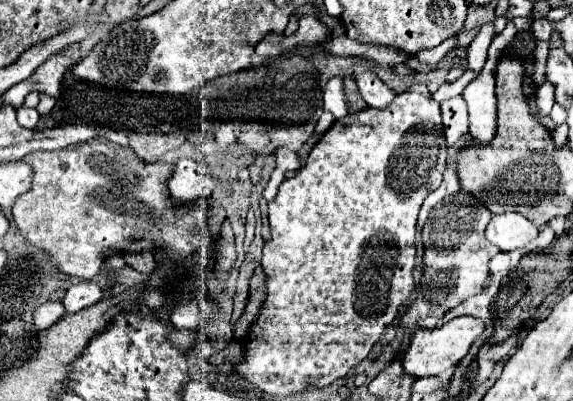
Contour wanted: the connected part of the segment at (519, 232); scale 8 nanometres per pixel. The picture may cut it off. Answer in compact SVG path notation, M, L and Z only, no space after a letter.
M505 212L493 216L493 220L485 230L487 240L501 246L501 250L505 252L525 248L531 240L537 238L537 234L539 232L533 226L533 222L517 212Z

